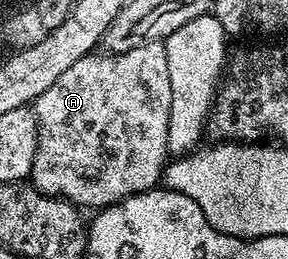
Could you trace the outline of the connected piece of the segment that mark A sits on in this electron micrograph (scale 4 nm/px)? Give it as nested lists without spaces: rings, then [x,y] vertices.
[[[165,41],[145,42],[140,44],[140,48],[128,48],[128,52],[119,54],[105,52],[85,54],[83,58],[76,60],[76,64],[72,64],[72,68],[67,68],[59,76],[56,84],[52,84],[52,88],[48,88],[48,92],[41,94],[32,103],[33,112],[38,117],[38,147],[36,156],[32,160],[29,181],[41,194],[50,194],[54,198],[66,198],[79,208],[111,206],[113,202],[123,202],[133,194],[155,189],[163,181],[164,167],[168,161],[168,116],[171,108],[172,84],[168,80],[168,56],[166,55]]]

